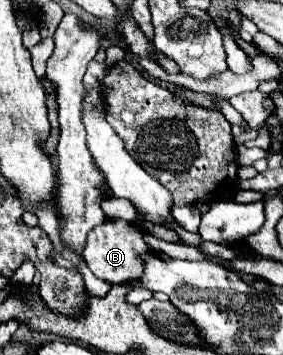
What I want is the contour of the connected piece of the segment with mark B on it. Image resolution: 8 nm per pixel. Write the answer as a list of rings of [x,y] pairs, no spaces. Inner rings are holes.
[[[106,219],[102,225],[94,227],[88,233],[88,243],[84,249],[84,261],[86,261],[88,269],[98,279],[104,279],[112,285],[132,283],[132,281],[140,279],[144,273],[144,265],[138,259],[138,255],[142,251],[148,251],[148,247],[142,239],[142,231],[138,227],[134,227],[132,223],[122,221],[122,219]]]

